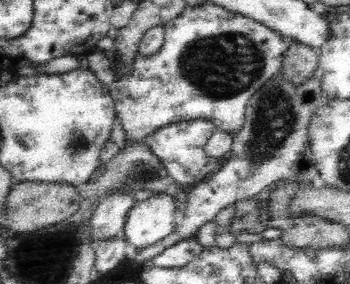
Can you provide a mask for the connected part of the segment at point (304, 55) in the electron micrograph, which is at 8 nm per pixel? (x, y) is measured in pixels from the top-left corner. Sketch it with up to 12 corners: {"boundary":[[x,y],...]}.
{"boundary":[[289,40],[279,72],[295,83],[314,71],[321,47]]}

